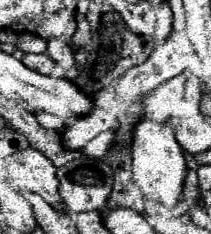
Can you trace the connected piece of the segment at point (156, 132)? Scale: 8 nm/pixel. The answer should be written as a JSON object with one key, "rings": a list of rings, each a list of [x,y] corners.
{"rings":[[[143,116],[143,120],[137,120],[137,124],[133,126],[131,156],[133,156],[133,164],[131,164],[133,180],[141,188],[141,192],[151,200],[159,200],[167,206],[173,206],[179,198],[181,182],[187,168],[185,168],[183,148],[175,140],[175,130],[171,128],[171,124],[147,120],[147,116]]]}

